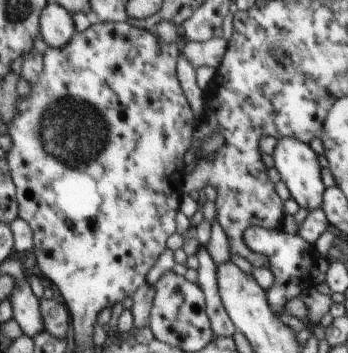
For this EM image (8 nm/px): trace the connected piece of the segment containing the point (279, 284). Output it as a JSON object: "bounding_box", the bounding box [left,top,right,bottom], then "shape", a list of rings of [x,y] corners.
{"bounding_box":[244,226,319,317],"shape":[[[252,226],[247,228],[244,233],[244,242],[257,253],[264,254],[268,258],[267,268],[273,275],[273,284],[267,290],[267,299],[271,305],[271,309],[280,317],[287,300],[285,298],[295,298],[299,296],[303,290],[307,290],[313,282],[309,280],[309,268],[315,264],[315,260],[319,256],[316,247],[295,236],[295,234],[287,234],[283,230],[267,230],[262,226]]]}

